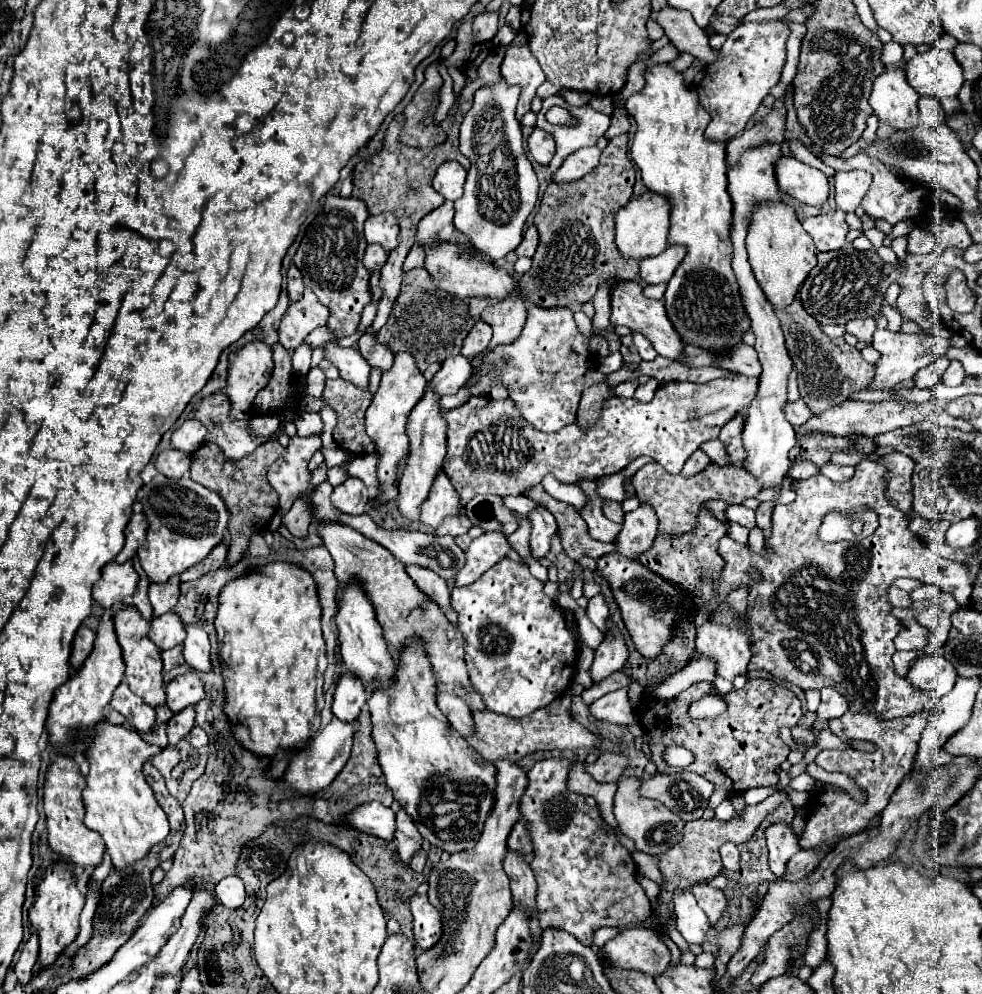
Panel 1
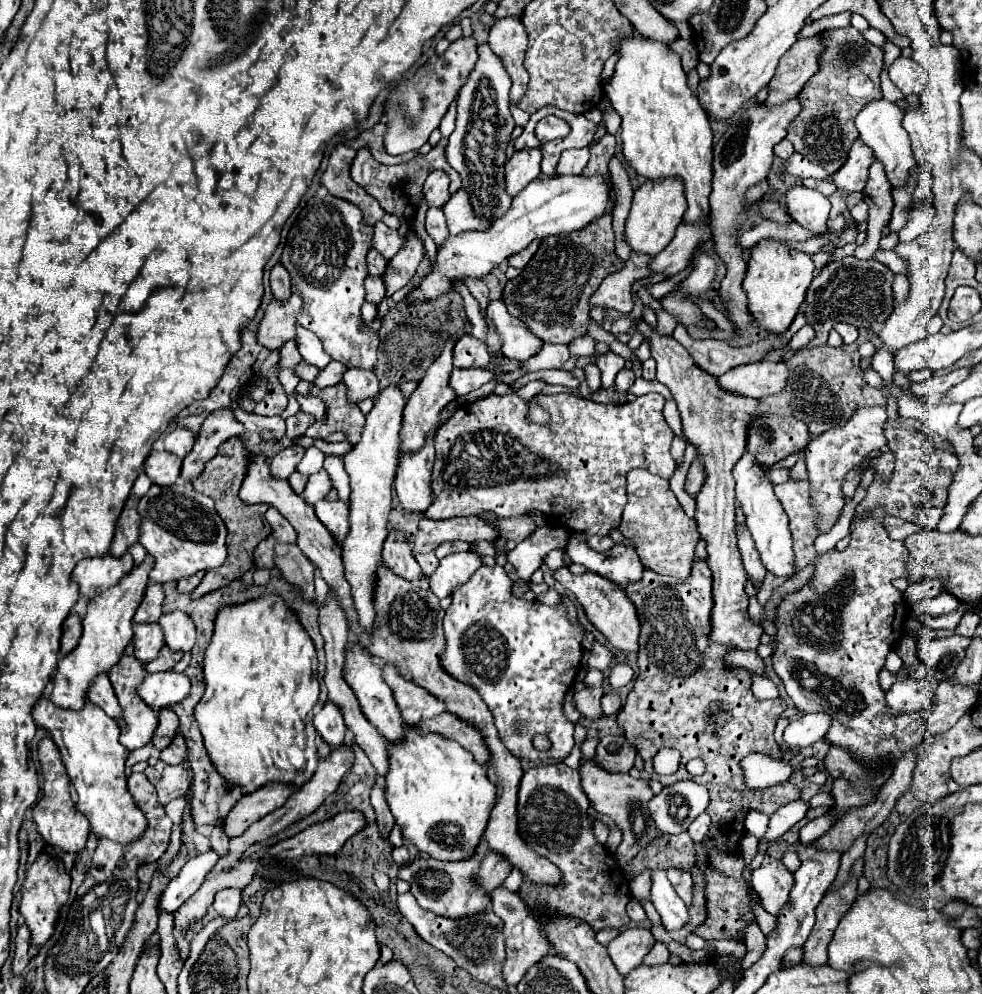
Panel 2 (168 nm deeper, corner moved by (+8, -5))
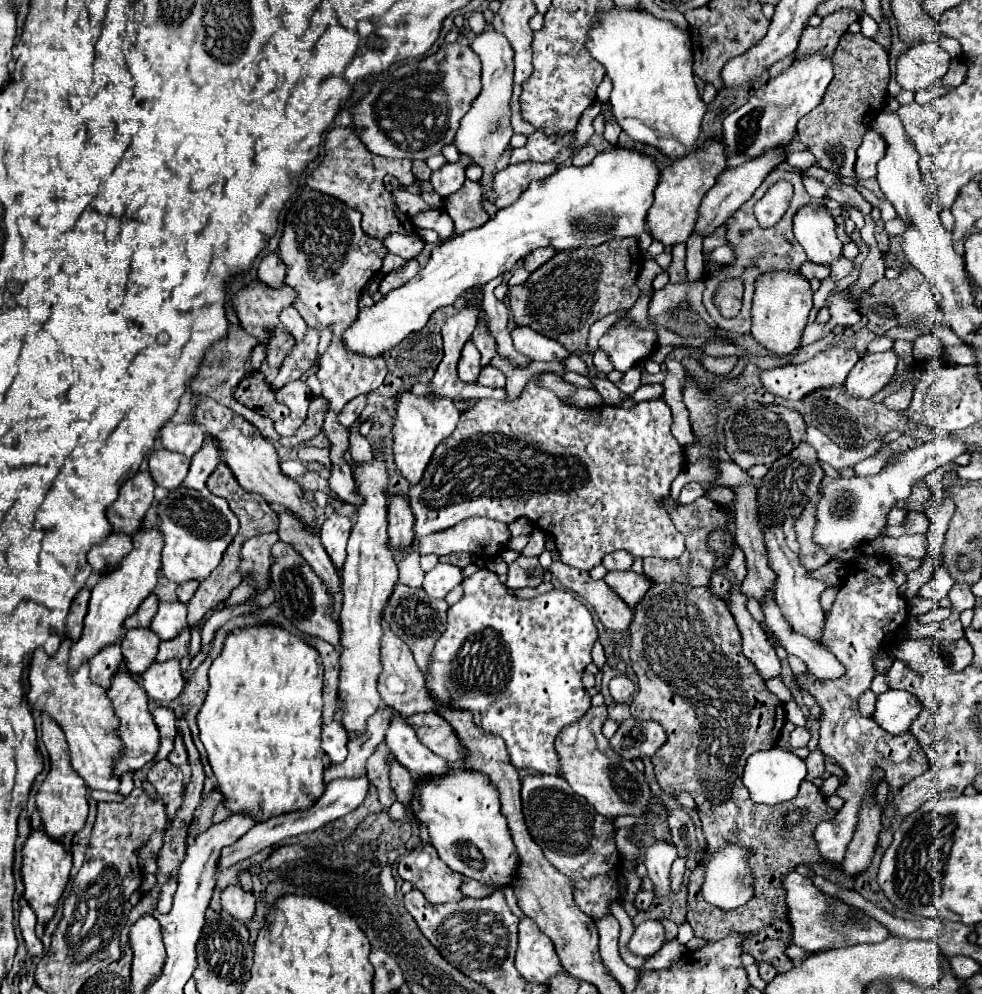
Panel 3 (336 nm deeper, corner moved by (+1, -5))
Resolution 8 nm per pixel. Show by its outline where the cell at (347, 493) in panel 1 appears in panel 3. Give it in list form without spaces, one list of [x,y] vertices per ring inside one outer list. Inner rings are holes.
[[[332,512],[326,522],[320,528],[320,540],[332,562],[336,564],[338,572],[342,570],[342,564],[346,560],[346,542],[352,530],[352,520],[348,516]]]

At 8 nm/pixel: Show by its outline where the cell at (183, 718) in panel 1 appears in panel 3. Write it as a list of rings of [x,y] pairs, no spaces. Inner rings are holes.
[[[158,706],[158,708],[152,712],[152,716],[154,716],[154,722],[156,722],[158,730],[160,730],[160,750],[158,750],[158,754],[156,754],[154,759],[141,769],[145,775],[147,775],[153,765],[160,760],[164,760],[164,758],[172,752],[172,748],[174,748],[174,738],[176,738],[176,734],[178,734],[178,730],[176,730],[176,716],[174,716],[172,708]]]

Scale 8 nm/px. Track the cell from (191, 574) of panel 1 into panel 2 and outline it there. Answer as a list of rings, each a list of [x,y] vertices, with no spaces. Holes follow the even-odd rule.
[[[197,572],[197,576],[191,576],[191,578],[185,578],[185,580],[181,580],[181,582],[177,584],[177,590],[179,590],[179,592],[183,592],[183,594],[189,594],[189,592],[193,592],[193,590],[197,588],[197,584],[201,582],[203,574],[205,574],[205,572]]]

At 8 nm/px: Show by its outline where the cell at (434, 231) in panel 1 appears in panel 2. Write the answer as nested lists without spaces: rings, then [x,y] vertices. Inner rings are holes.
[[[411,238],[409,244],[387,262],[387,268],[383,274],[387,298],[391,298],[397,290],[401,290],[415,276],[415,270],[419,266],[423,254],[425,254],[425,248],[423,248],[421,240]]]

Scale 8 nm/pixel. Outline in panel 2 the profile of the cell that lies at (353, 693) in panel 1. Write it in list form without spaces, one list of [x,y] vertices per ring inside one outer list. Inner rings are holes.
[[[275,594],[227,606],[217,614],[215,632],[203,656],[203,682],[205,694],[195,706],[195,720],[199,724],[205,750],[225,782],[237,784],[243,796],[259,790],[267,782],[303,786],[317,770],[317,734],[329,746],[341,746],[345,740],[347,728],[337,704],[325,704],[313,718],[313,706],[319,698],[317,654],[307,632],[301,630],[293,612]]]

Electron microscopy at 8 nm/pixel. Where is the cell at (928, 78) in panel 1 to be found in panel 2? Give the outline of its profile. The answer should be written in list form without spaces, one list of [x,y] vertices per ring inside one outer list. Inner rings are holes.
[[[899,56],[891,66],[889,66],[889,78],[891,82],[905,94],[921,94],[923,84],[919,82],[923,76],[923,68],[913,60],[913,58],[905,58]]]

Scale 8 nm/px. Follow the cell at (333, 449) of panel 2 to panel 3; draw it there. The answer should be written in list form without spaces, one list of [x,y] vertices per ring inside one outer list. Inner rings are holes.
[[[356,420],[351,426],[350,453],[353,459],[359,463],[370,462],[373,458],[371,445],[368,440],[359,433],[360,424],[366,420]]]

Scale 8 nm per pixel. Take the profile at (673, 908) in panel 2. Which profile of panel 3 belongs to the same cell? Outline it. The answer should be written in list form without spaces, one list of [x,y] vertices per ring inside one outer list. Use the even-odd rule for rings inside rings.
[[[658,842],[646,848],[646,868],[648,876],[654,882],[656,900],[670,900],[670,866],[678,858],[676,846],[668,842]]]

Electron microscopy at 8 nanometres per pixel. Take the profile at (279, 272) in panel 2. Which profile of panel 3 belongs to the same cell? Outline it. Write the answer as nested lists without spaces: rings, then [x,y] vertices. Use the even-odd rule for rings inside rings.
[[[268,254],[258,266],[258,278],[272,288],[284,286],[284,276],[286,276],[286,268],[284,262],[278,258],[278,254]]]

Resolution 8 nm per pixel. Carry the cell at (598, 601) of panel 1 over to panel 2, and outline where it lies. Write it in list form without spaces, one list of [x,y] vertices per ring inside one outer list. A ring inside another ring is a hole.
[[[593,642],[593,650],[591,650],[591,656],[589,656],[591,668],[597,668],[597,670],[603,672],[605,668],[609,668],[611,658],[613,658],[613,654],[605,646],[601,646],[599,642]]]

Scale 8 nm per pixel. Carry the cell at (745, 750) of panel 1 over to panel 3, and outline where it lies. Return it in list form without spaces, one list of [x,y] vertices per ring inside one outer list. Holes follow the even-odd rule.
[[[654,584],[646,596],[636,604],[634,622],[630,626],[630,658],[632,668],[638,676],[638,694],[630,704],[630,712],[638,720],[656,720],[668,734],[668,740],[662,748],[652,756],[654,774],[660,788],[666,794],[676,796],[678,792],[688,792],[698,808],[702,830],[708,842],[708,852],[714,854],[728,844],[740,844],[750,850],[748,864],[754,876],[756,898],[748,900],[746,906],[740,906],[732,912],[724,912],[722,908],[712,908],[700,896],[700,888],[704,884],[704,866],[698,866],[690,874],[688,882],[688,924],[694,928],[694,934],[704,940],[722,940],[730,934],[746,936],[742,940],[742,950],[752,954],[758,962],[772,962],[778,972],[788,972],[794,964],[784,954],[786,946],[792,944],[792,930],[786,920],[786,904],[784,904],[784,888],[780,878],[794,870],[798,864],[822,862],[820,852],[816,848],[813,832],[822,820],[830,820],[836,816],[836,810],[828,808],[820,789],[812,782],[804,780],[800,785],[798,796],[790,802],[764,806],[754,804],[748,796],[748,790],[742,784],[740,772],[744,770],[744,762],[752,752],[768,750],[776,746],[780,730],[786,724],[784,704],[766,688],[762,676],[756,672],[756,666],[742,654],[742,636],[736,628],[736,622],[722,598],[718,598],[710,586],[691,586],[688,584]],[[804,808],[806,816],[788,829],[784,826],[784,812]]]

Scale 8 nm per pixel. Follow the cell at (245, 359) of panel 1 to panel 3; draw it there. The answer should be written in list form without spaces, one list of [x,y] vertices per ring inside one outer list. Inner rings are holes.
[[[206,436],[200,452],[192,456],[192,466],[182,486],[192,488],[192,490],[202,490],[218,462],[220,462],[220,446],[216,444],[216,440],[212,440],[212,436]]]

